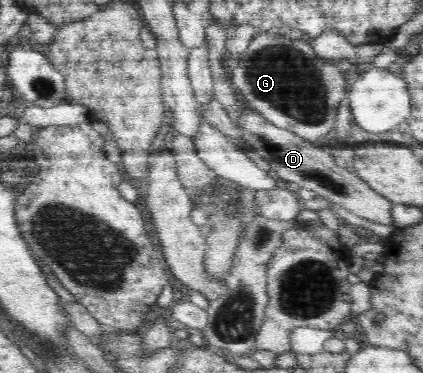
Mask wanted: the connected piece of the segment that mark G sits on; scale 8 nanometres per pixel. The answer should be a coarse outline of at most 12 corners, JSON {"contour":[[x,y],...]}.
{"contour":[[260,34],[229,70],[243,102],[315,143],[346,97],[335,62]]}

